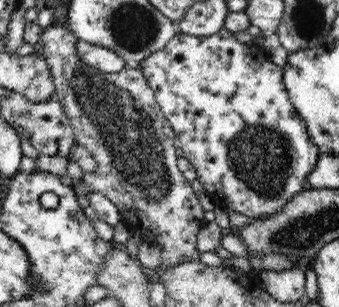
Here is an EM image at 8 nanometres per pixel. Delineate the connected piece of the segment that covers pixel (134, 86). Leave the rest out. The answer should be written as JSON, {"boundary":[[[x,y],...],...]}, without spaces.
{"boundary":[[[56,19],[44,29],[38,41],[55,85],[58,103],[61,103],[64,114],[74,129],[76,144],[88,149],[98,167],[98,173],[88,172],[94,179],[88,179],[86,175],[84,183],[69,178],[66,178],[66,182],[77,197],[94,190],[113,201],[130,232],[138,233],[144,242],[157,245],[162,250],[161,260],[157,265],[158,271],[160,268],[169,268],[187,260],[199,261],[201,253],[196,250],[196,239],[198,232],[207,224],[205,210],[190,184],[191,180],[186,179],[178,169],[176,134],[160,110],[154,91],[139,67],[125,67],[122,71],[112,74],[86,65],[81,57],[78,57],[75,46],[77,41],[69,26],[58,24]]]}

